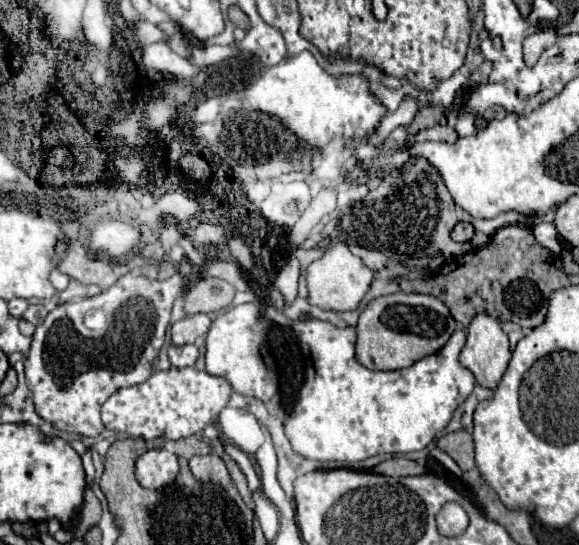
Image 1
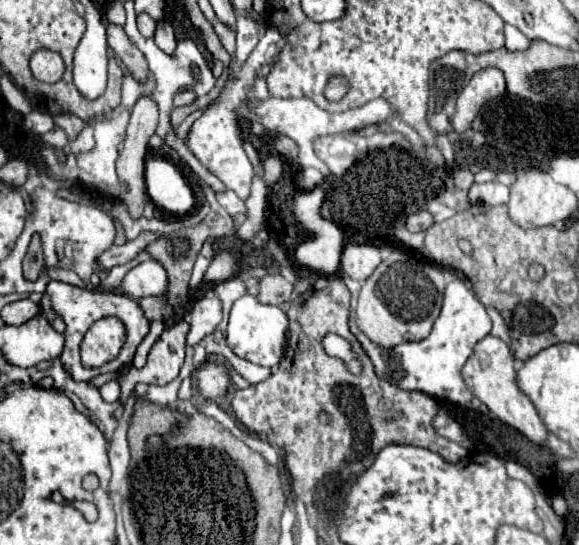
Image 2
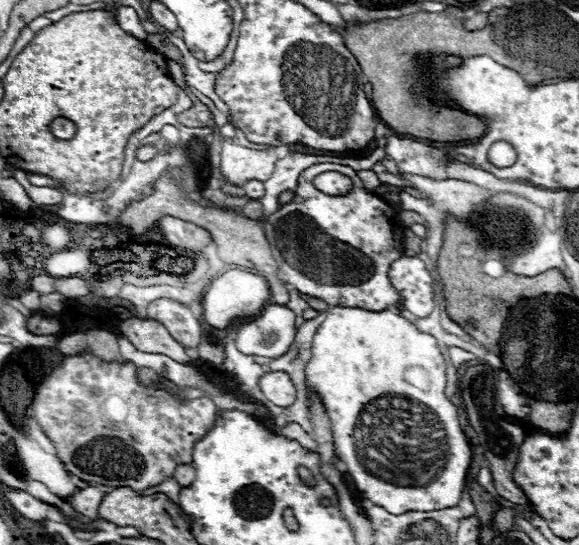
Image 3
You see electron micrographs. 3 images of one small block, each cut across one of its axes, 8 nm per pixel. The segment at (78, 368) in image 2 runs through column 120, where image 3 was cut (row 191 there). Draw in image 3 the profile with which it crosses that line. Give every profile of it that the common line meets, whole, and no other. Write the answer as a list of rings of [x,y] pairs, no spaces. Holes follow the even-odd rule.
[[[340,164],[310,166],[308,170],[304,170],[304,174],[300,174],[298,188],[294,190],[292,202],[280,206],[274,214],[264,218],[264,234],[272,248],[272,256],[278,262],[278,278],[286,284],[292,284],[298,292],[320,298],[330,306],[366,308],[372,312],[398,308],[400,296],[390,284],[388,270],[390,270],[390,264],[402,256],[402,244],[400,240],[396,242],[396,234],[402,234],[402,224],[398,216],[386,216],[386,210],[392,212],[394,208],[390,208],[376,194],[370,194],[368,190],[364,190],[360,178],[356,176],[352,168],[340,166]],[[328,170],[348,176],[354,188],[346,196],[328,196],[320,192],[312,180],[320,172],[328,172]]]

